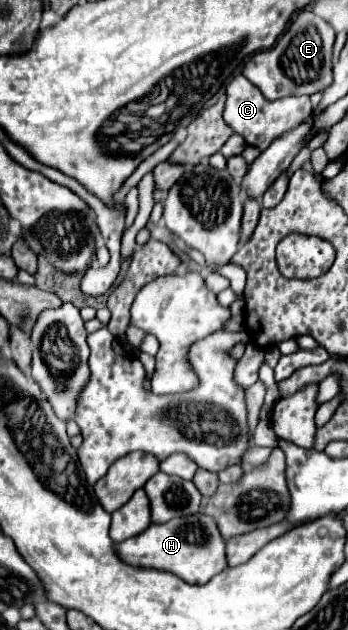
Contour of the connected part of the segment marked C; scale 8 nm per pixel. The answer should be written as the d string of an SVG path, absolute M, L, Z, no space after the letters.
M236 75L228 83L226 95L228 99L224 107L224 121L234 129L234 133L242 135L248 145L254 145L260 151L264 151L280 135L302 125L302 121L306 121L312 115L310 97L302 95L302 97L284 97L278 101L268 101L244 75Z

